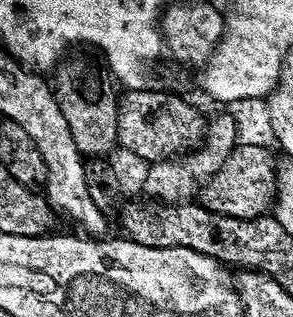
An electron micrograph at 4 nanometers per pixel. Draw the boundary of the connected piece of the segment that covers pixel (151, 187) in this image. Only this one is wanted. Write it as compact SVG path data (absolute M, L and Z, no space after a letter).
M221 112L213 122L211 119L207 123L203 141L193 152L170 160L155 160L147 165L148 170L142 180L145 194L153 196L151 198L153 201L166 204L191 201L199 193L203 184L222 168L236 143L237 136L233 116L230 113Z

